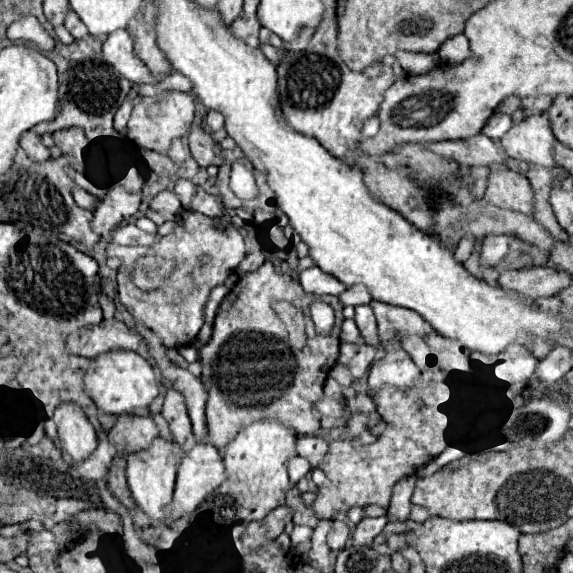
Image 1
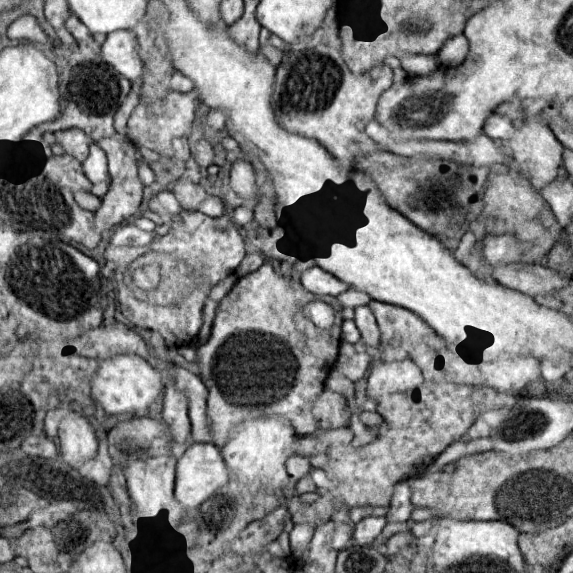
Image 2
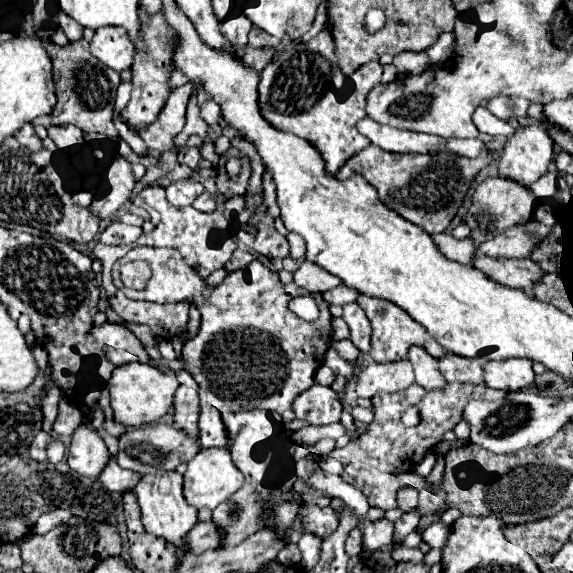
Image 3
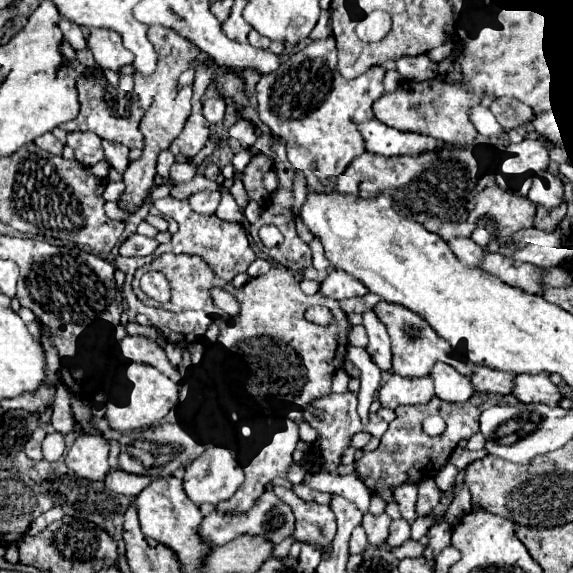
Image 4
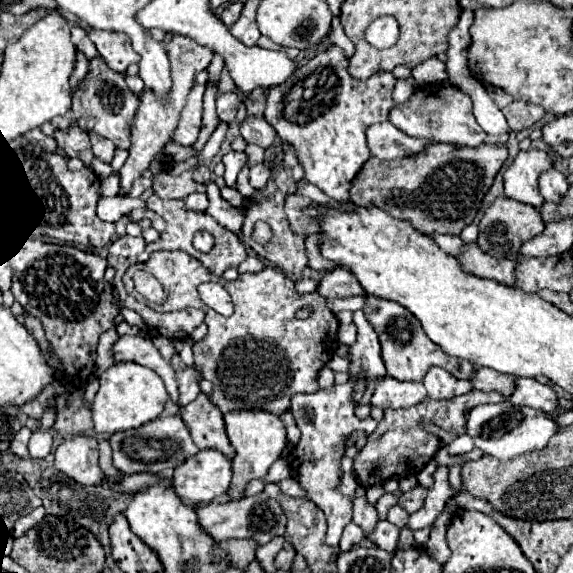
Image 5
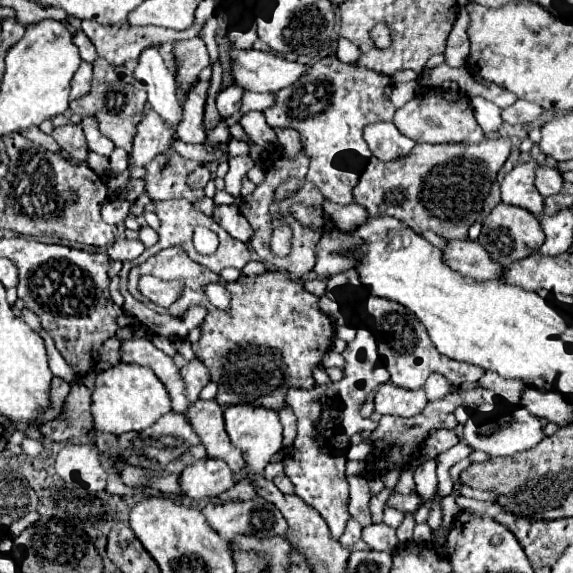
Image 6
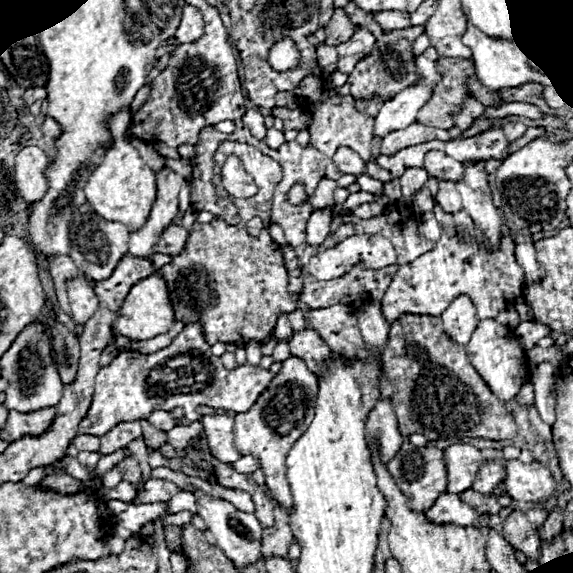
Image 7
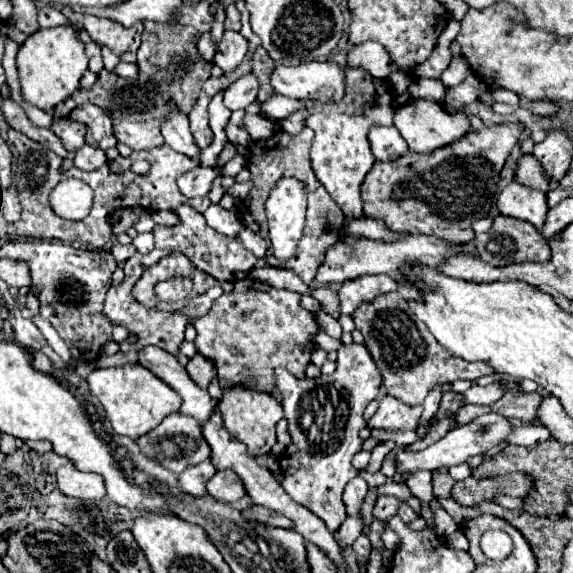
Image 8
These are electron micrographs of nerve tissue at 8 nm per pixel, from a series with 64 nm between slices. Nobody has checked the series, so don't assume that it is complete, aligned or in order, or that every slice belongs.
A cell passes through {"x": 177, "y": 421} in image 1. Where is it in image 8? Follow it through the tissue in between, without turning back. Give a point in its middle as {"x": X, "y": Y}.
{"x": 202, "y": 371}

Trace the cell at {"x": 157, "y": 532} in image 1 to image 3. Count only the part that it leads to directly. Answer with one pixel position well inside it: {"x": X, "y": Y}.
{"x": 206, "y": 535}

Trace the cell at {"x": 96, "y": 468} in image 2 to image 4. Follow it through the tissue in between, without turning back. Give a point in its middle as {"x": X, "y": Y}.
{"x": 120, "y": 482}

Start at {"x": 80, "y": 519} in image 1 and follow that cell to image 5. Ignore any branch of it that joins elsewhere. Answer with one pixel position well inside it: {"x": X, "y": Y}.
{"x": 62, "y": 556}

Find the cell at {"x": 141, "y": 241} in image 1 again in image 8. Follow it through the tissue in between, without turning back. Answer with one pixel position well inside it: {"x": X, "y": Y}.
{"x": 122, "y": 253}

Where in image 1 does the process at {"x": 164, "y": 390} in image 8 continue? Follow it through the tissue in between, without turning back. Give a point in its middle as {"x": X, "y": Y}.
{"x": 119, "y": 380}

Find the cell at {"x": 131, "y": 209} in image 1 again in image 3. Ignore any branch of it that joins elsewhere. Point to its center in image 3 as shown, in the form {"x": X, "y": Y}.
{"x": 118, "y": 179}

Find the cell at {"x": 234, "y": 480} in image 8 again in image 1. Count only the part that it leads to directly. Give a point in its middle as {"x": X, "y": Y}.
{"x": 202, "y": 470}

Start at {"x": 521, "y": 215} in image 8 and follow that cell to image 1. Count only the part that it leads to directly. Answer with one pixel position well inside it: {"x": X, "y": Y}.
{"x": 533, "y": 141}

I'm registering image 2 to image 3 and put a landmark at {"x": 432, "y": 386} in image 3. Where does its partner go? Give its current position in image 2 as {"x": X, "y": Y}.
{"x": 442, "y": 391}

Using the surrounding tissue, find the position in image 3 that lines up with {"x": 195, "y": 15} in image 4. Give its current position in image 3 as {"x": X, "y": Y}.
{"x": 195, "y": 13}

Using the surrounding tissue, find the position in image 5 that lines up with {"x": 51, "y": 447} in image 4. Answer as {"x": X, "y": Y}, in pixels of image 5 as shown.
{"x": 41, "y": 444}

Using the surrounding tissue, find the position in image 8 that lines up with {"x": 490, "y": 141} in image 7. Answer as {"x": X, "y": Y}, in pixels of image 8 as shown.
{"x": 233, "y": 42}

